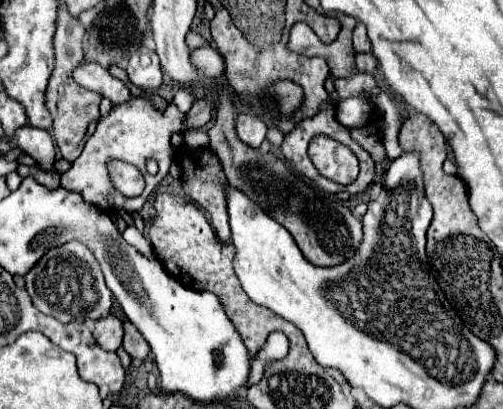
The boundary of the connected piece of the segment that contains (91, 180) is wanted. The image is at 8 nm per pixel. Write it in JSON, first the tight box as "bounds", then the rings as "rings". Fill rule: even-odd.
{"bounds":[61,96,185,212],"rings":[[[133,96],[129,102],[123,104],[113,104],[109,114],[99,118],[99,124],[93,132],[93,136],[87,140],[85,150],[81,152],[81,156],[73,162],[73,166],[61,176],[61,186],[69,192],[77,192],[83,196],[83,200],[87,200],[93,206],[99,206],[101,210],[109,212],[113,208],[123,208],[127,212],[131,210],[141,210],[141,206],[145,204],[147,196],[151,194],[151,190],[167,176],[169,166],[173,162],[173,150],[171,150],[171,136],[177,130],[183,130],[183,118],[185,114],[181,114],[177,110],[175,104],[167,104],[165,110],[157,110],[153,106],[153,102],[149,100],[149,96]],[[147,158],[155,158],[159,164],[159,172],[155,176],[151,176],[145,170],[145,160]],[[107,160],[123,160],[129,162],[133,166],[137,166],[143,172],[145,178],[145,192],[139,198],[123,198],[119,192],[115,192],[109,176],[107,176],[107,168],[105,162]]]}

